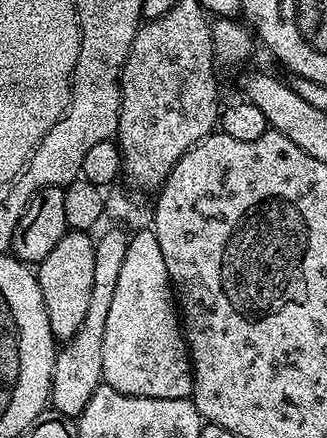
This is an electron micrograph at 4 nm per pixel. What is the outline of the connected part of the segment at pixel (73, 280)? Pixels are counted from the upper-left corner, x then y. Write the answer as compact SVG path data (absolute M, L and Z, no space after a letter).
M66 231L63 239L55 243L51 255L40 261L35 269L51 331L54 338L61 343L68 341L71 335L75 335L75 331L79 331L79 323L83 323L87 307L91 303L95 241L89 236L85 231Z

